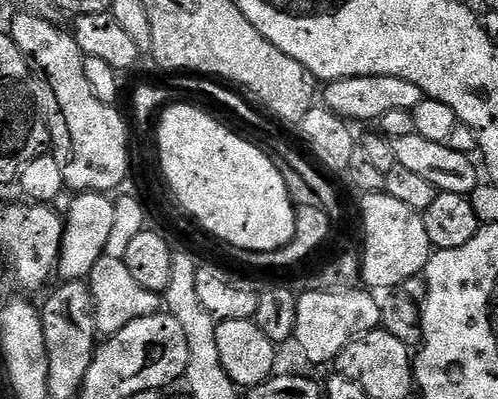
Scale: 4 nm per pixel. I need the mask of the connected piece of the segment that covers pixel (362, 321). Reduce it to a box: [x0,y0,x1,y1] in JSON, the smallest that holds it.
[293,288,382,365]

